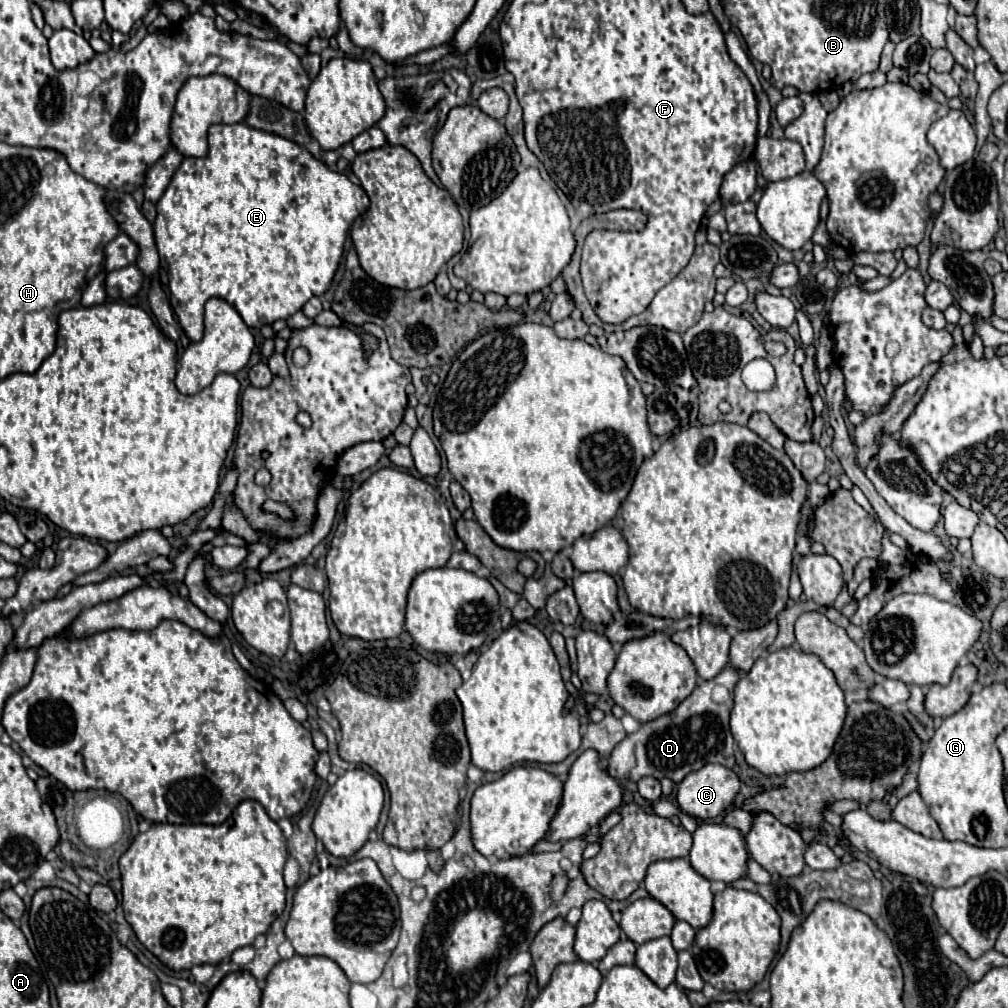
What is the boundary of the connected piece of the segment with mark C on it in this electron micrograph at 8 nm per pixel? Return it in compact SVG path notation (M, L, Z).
M706 764L704 768L688 774L680 782L676 800L678 800L680 810L686 812L688 816L698 818L698 820L714 820L714 818L726 814L728 806L734 802L734 796L738 794L738 788L740 788L740 780L730 768L726 768L722 764Z

